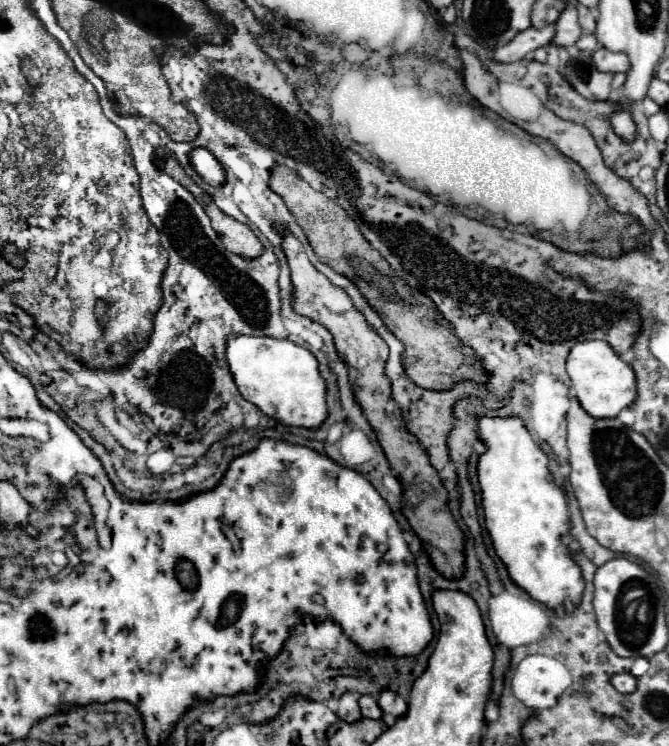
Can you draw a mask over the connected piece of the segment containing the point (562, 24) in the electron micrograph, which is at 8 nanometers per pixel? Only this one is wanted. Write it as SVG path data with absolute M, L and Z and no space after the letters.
M570 2L560 18L556 20L556 36L552 38L552 46L558 46L558 48L568 48L572 44L578 42L580 38L580 24L578 24L578 12L576 12L576 4Z

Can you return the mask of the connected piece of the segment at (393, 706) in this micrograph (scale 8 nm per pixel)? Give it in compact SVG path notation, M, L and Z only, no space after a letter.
M384 688L384 690L380 692L380 696L378 696L378 706L380 706L384 712L390 712L394 718L398 718L398 716L402 716L402 712L406 712L406 700L404 700L400 694L396 694L396 692L388 690L388 688Z

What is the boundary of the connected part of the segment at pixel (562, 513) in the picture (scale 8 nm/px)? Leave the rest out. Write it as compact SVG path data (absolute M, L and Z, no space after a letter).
M478 416L476 432L486 446L486 450L478 456L478 484L484 508L484 526L490 534L496 556L506 566L512 582L520 586L524 592L528 592L528 596L532 596L536 602L546 604L552 610L564 608L566 600L578 606L584 592L584 578L578 562L574 560L576 552L564 542L570 536L572 528L568 496L564 488L556 484L548 468L548 456L518 416Z

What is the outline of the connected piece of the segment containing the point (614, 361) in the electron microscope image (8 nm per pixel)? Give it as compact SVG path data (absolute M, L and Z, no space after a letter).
M602 340L578 342L570 350L566 370L568 370L568 376L572 380L572 388L576 390L578 402L596 420L600 420L600 418L616 418L620 414L620 410L628 408L636 398L636 374L634 374L632 366L626 364Z

